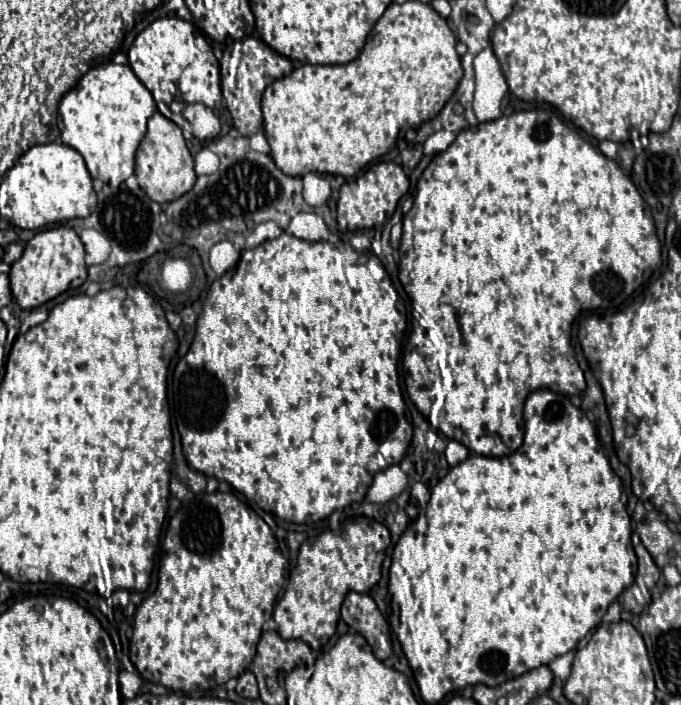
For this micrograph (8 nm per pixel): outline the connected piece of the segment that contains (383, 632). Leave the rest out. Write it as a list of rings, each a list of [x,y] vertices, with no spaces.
[[[349,593],[341,607],[341,619],[367,639],[377,659],[387,659],[392,654],[388,621],[367,593]]]

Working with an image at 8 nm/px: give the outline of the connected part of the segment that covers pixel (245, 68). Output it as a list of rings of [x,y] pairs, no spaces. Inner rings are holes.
[[[245,37],[241,41],[235,41],[225,47],[223,57],[219,62],[221,74],[221,91],[227,110],[233,117],[235,129],[249,137],[255,131],[263,127],[263,115],[261,115],[261,95],[265,87],[293,71],[293,63],[279,55],[277,51],[271,51],[261,39]]]

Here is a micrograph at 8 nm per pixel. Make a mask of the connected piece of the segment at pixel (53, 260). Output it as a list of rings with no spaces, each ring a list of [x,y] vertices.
[[[69,225],[39,231],[27,245],[23,255],[11,265],[9,283],[17,305],[25,311],[35,309],[67,289],[77,289],[87,279],[85,249],[79,235]]]

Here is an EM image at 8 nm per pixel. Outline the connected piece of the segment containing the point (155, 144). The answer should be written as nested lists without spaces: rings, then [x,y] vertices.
[[[159,111],[153,113],[149,119],[147,133],[137,149],[137,161],[135,161],[135,177],[139,181],[139,187],[157,203],[169,203],[191,191],[195,185],[195,171],[193,171],[193,157],[185,145],[183,133],[171,119],[159,115]]]

